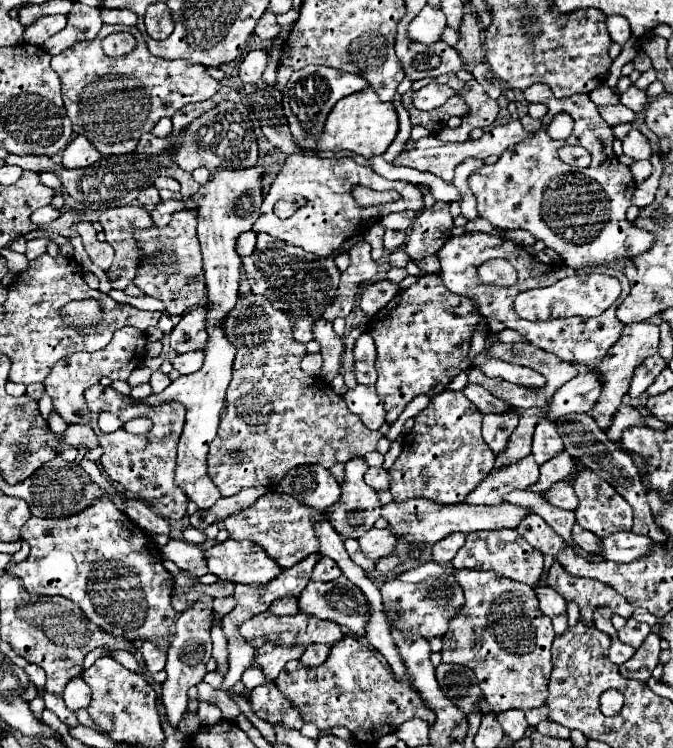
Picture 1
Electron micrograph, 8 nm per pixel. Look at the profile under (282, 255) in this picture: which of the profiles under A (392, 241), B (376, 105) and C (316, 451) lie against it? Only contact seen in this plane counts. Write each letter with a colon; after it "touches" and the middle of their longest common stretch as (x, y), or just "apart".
A: apart
B: apart
C: touches (281, 312)

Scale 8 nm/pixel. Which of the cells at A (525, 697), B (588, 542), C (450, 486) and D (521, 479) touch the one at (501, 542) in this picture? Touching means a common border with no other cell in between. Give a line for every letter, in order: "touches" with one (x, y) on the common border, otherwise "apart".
A: touches (497, 573)
B: apart
C: apart
D: apart

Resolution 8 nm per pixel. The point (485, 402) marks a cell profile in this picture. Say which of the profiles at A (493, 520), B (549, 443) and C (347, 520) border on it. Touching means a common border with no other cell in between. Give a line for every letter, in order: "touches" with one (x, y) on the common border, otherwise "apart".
A: apart
B: apart
C: apart

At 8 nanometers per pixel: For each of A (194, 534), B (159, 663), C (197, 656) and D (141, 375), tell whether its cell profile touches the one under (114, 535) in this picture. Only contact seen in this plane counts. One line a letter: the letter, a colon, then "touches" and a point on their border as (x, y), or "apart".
A: apart
B: touches (155, 644)
C: touches (171, 632)
D: apart

